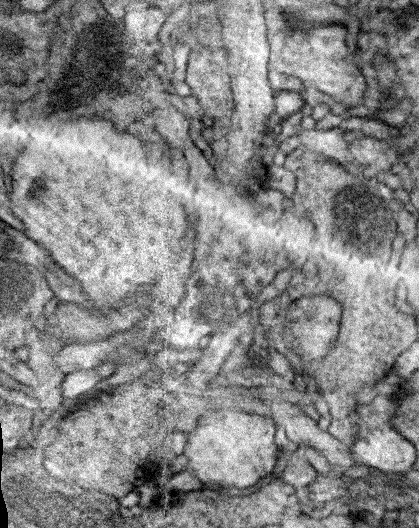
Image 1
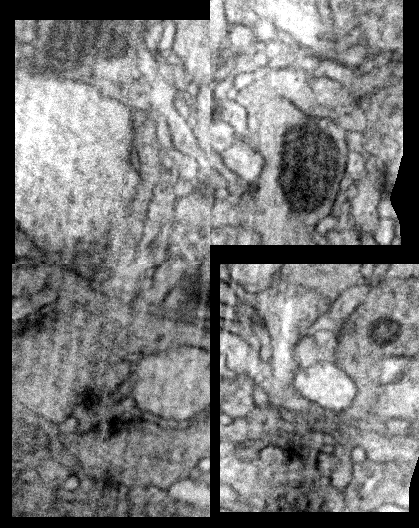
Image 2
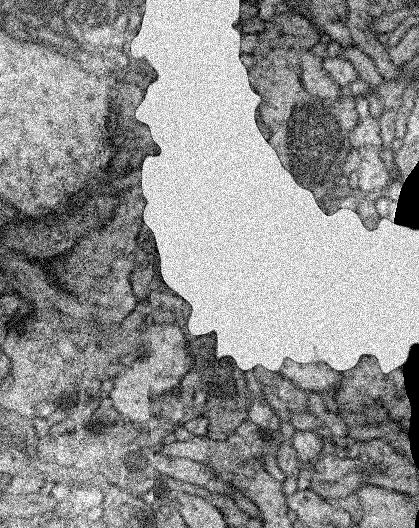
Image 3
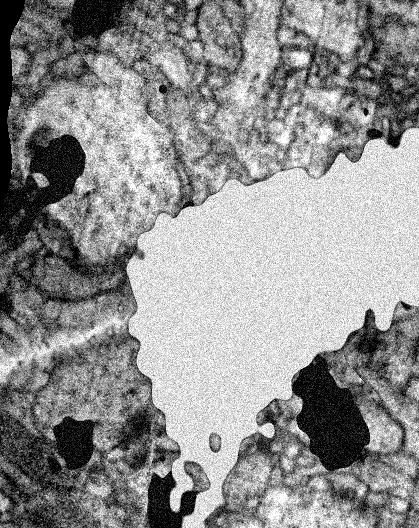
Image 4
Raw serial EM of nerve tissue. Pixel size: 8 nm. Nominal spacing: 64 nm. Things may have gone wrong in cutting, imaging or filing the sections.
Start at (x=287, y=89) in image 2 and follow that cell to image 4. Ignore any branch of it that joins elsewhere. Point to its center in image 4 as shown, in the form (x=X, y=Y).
(x=324, y=100)

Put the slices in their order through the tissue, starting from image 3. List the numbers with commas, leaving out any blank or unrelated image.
3, 2, 1, 4

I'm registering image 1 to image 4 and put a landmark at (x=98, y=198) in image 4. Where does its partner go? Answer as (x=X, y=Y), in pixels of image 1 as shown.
(x=103, y=241)

